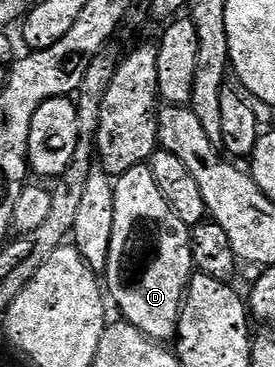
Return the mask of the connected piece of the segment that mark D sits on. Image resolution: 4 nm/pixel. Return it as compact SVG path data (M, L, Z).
M148 165L128 169L128 173L117 176L114 183L114 228L110 246L108 291L114 294L122 310L121 318L143 331L150 339L170 341L178 334L178 319L182 316L190 280L196 271L191 232L191 228L186 227L180 217L176 217L164 193L160 193L160 185L156 185L156 177Z

